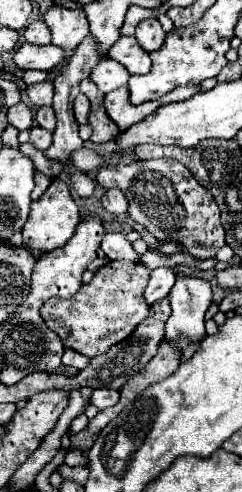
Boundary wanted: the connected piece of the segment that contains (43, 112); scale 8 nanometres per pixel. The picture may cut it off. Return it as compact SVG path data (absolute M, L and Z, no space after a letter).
M40 107L36 113L36 123L48 131L54 131L56 127L56 117L54 117L54 109L52 107Z

